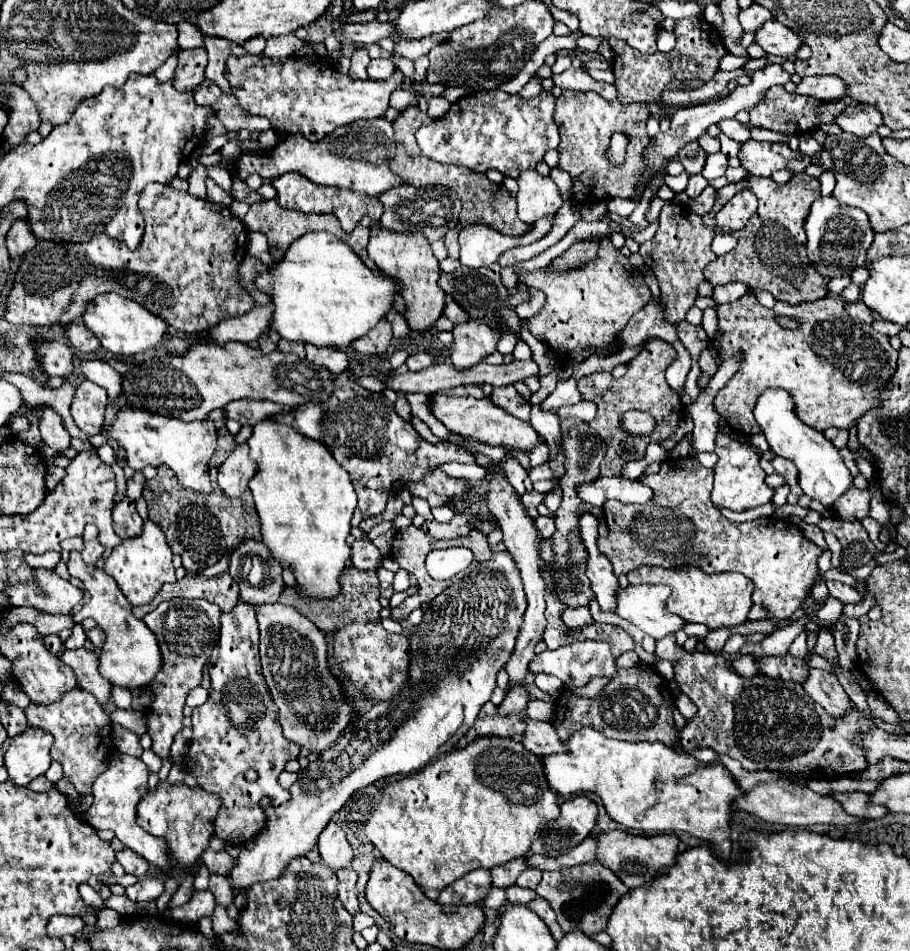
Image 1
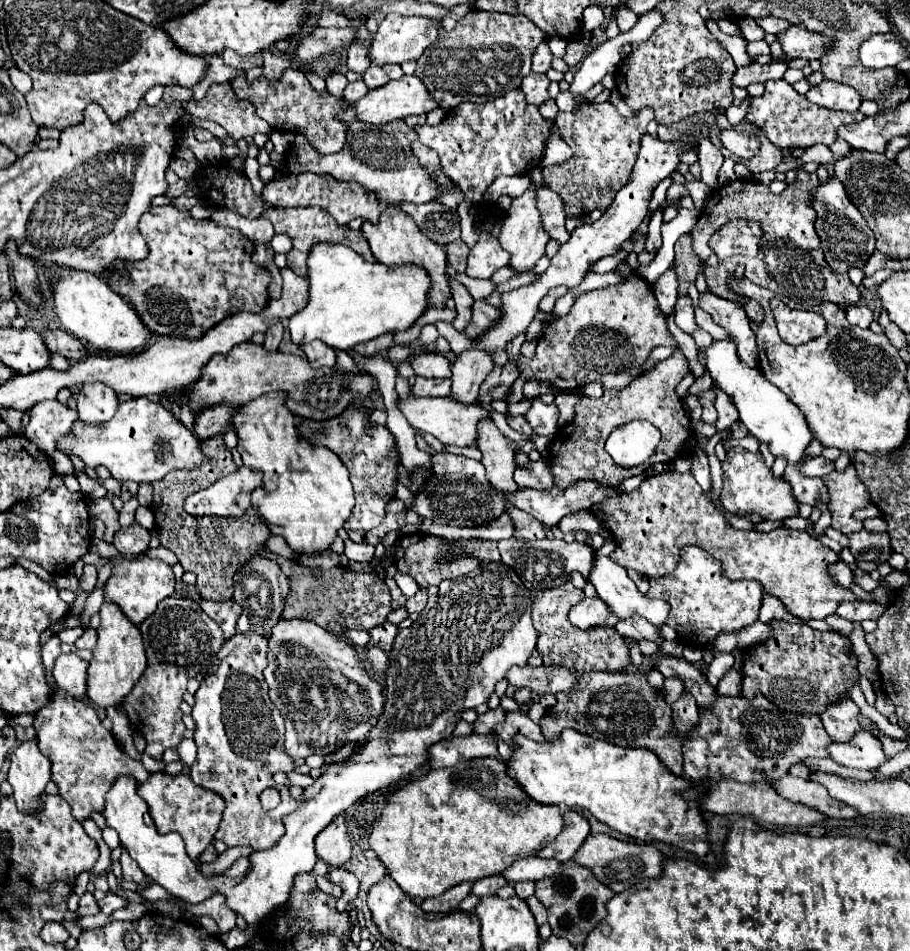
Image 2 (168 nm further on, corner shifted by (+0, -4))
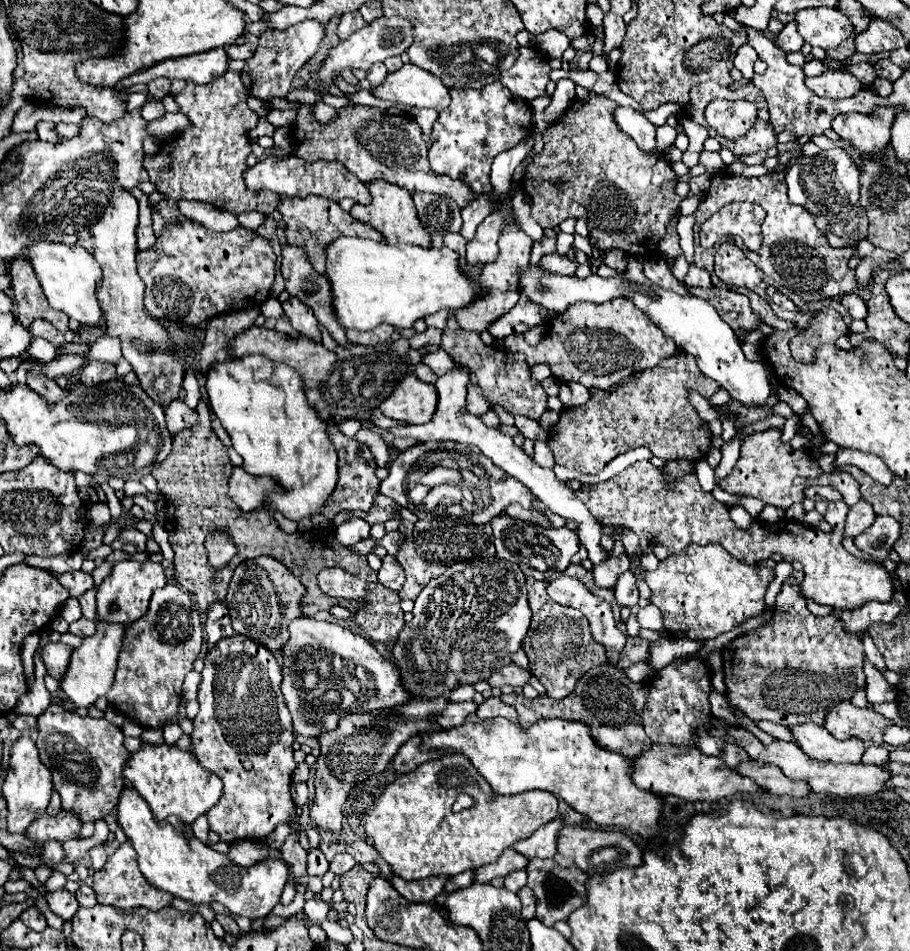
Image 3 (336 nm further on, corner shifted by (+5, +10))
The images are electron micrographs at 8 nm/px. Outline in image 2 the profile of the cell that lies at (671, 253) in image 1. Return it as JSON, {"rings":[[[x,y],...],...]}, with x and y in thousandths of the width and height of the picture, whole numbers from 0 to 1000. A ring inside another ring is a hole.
{"rings":[[[756,245],[749,247],[743,256],[743,289],[745,289],[745,295],[747,295],[747,302],[745,302],[747,310],[754,310],[756,300],[765,295],[769,277],[771,274],[760,264],[760,249]]]}

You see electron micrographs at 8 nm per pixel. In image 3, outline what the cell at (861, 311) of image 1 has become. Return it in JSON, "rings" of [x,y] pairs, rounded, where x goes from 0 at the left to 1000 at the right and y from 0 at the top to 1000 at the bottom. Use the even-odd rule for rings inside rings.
{"rings":[[[942,308],[926,310],[924,319],[926,319],[926,323],[933,327],[933,331],[937,335],[951,335],[953,333],[953,321],[951,321],[951,317]]]}

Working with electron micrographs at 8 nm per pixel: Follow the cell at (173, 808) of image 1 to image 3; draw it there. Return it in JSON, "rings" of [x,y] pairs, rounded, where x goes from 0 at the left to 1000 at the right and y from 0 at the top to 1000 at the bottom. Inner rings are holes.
{"rings":[[[157,783],[144,794],[140,807],[135,809],[137,821],[142,821],[155,838],[164,844],[173,863],[186,857],[195,857],[201,865],[210,868],[216,859],[225,857],[243,838],[243,821],[236,813],[223,809],[212,792],[199,790],[188,783]]]}

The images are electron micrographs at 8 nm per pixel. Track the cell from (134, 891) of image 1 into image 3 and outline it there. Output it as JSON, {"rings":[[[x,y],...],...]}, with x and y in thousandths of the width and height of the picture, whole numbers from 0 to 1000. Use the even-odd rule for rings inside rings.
{"rings":[[[89,928],[89,933],[85,935],[82,943],[85,943],[85,947],[87,947],[89,954],[102,954],[104,952],[104,935],[98,933],[98,931]]]}

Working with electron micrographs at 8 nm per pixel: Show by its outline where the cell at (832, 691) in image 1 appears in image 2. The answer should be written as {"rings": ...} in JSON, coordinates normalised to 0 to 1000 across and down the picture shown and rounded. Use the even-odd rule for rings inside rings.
{"rings":[[[925,735],[912,741],[910,748],[905,748],[901,756],[914,779],[930,781],[941,773],[941,769],[949,767],[943,758],[943,750],[945,748],[936,735]]]}

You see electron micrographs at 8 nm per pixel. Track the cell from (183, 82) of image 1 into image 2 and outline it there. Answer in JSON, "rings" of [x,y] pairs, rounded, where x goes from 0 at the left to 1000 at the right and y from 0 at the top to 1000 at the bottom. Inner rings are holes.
{"rings":[[[189,89],[189,91],[182,91],[182,94],[180,94],[180,106],[182,106],[182,108],[207,106],[207,104],[211,104],[211,94],[196,91],[196,89]]]}

